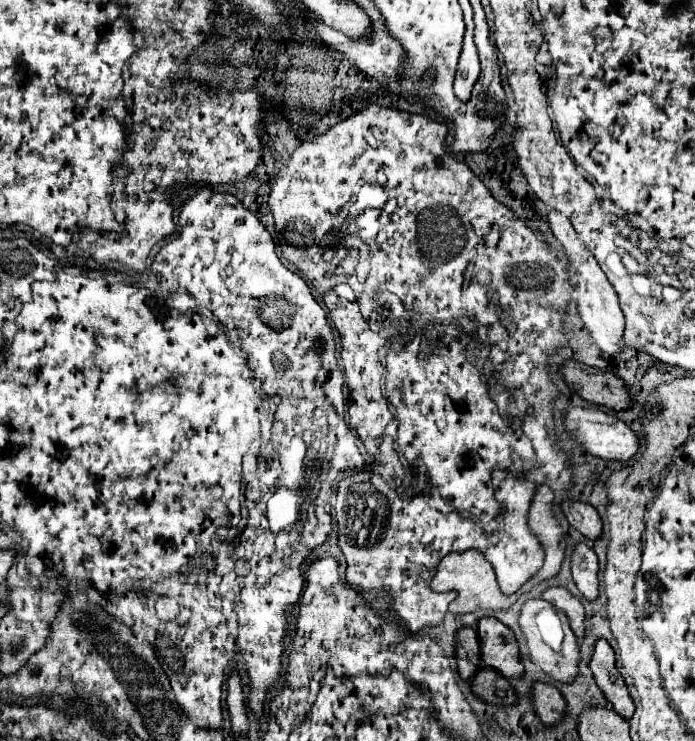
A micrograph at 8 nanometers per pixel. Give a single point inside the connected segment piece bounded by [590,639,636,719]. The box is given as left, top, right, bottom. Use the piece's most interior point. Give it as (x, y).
(603, 663)

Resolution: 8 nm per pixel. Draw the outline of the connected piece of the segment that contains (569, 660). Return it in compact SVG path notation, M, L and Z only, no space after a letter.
M532 599L524 605L522 613L520 613L520 627L528 639L528 649L530 649L530 657L532 661L542 667L542 671L546 675L550 675L552 679L556 679L558 683L574 683L576 675L578 675L578 661L580 661L580 653L578 647L574 647L572 651L568 647L562 647L560 653L552 651L538 633L538 627L534 623L534 615L540 609L552 607L550 603L542 601L542 599Z

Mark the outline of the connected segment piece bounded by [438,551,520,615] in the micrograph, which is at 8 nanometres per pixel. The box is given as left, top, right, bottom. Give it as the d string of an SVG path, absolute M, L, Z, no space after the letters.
M464 551L464 553L452 553L446 557L446 569L444 571L438 571L438 579L440 579L440 591L458 591L458 597L456 601L452 603L450 611L454 615L460 615L460 613L472 613L472 611L478 611L478 609L484 609L484 611L506 611L516 599L520 593L512 595L512 597L506 597L496 579L494 579L494 573L492 573L492 565L490 563L484 563L486 559L480 555L480 551Z

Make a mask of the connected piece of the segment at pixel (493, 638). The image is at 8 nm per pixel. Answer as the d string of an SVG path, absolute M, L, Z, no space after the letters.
M484 617L478 623L478 635L482 643L482 659L488 667L494 667L506 679L524 677L518 641L510 627L502 625L494 617Z

